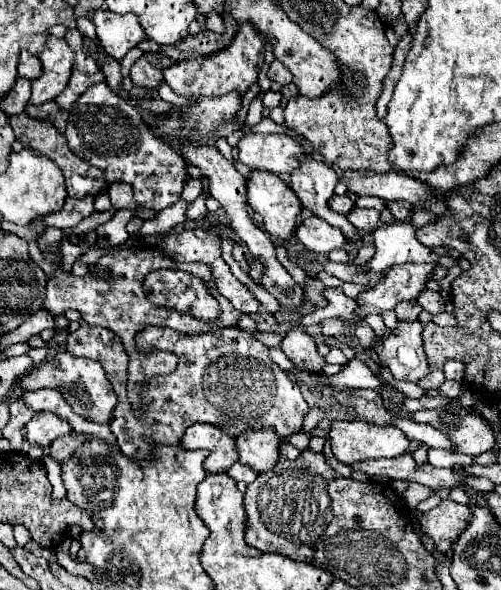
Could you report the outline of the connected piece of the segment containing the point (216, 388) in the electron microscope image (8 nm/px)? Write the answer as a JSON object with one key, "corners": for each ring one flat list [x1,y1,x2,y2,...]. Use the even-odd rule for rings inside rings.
{"corners":[[81,325,79,331,69,333,67,337,67,351,73,357,87,357,93,359,97,363,101,363,101,367,105,369,117,397,117,409,113,411,113,421,109,423,111,431,117,437,117,443,121,447,121,453,125,453,127,457,133,459,145,459,149,461,151,457,155,457,155,449,153,445,173,445,177,443,185,429,191,427,193,423,211,423,219,429,225,429,225,433,229,437,239,437,245,431,251,429,273,429,277,435,293,435,297,431,301,431,303,425,303,417,309,411,299,387,285,375,285,371,279,369,279,365,269,357,269,351,265,349,265,345,261,341,257,341,255,337,251,337,249,333,235,329,235,327,225,327,213,333,203,333,203,335,187,335,181,331,173,331,169,327,153,327,147,325,143,331,137,333,135,337,137,349,151,353,153,349,159,351,173,351,179,357,179,365,177,371,171,373,169,377,157,377,157,379,149,379,143,385,141,391,141,403,143,403,142,417,135,417,131,413,131,405,127,399,127,391,125,391,125,383,127,383,127,353,121,345,121,339,117,335,113,335,109,329,105,327,91,327,91,325]]}

